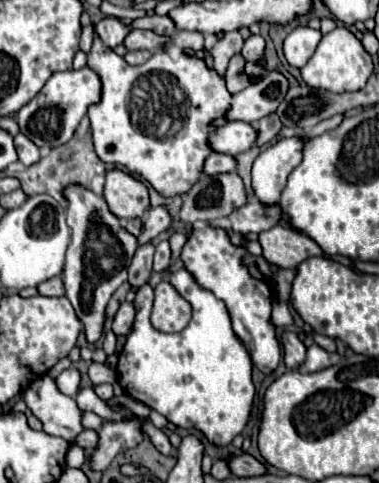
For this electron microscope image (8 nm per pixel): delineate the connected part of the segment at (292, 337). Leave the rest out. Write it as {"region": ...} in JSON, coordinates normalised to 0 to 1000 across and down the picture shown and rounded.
{"region":[[[747,689],[741,694],[741,718],[747,718],[747,752],[757,764],[784,764],[805,747],[805,714],[789,706],[778,689]]]}

